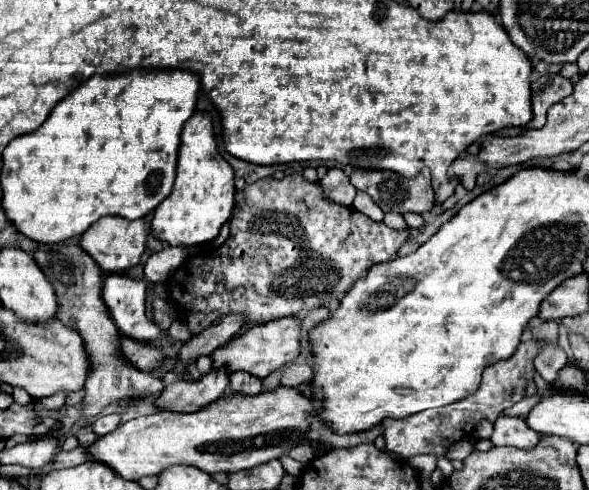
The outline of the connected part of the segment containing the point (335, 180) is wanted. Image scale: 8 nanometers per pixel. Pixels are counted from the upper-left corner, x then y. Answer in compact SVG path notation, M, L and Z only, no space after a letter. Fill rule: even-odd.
M337 167L329 169L325 173L325 177L321 179L321 185L323 185L325 195L331 201L335 201L339 205L345 205L345 207L349 207L353 203L355 193L357 193L357 189L349 183L349 177L341 169L337 169Z

